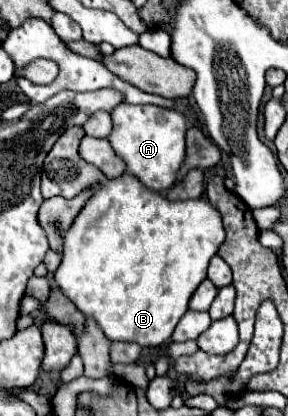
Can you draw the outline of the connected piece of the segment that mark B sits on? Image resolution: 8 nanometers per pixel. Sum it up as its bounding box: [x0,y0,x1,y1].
[55,173,225,347]

